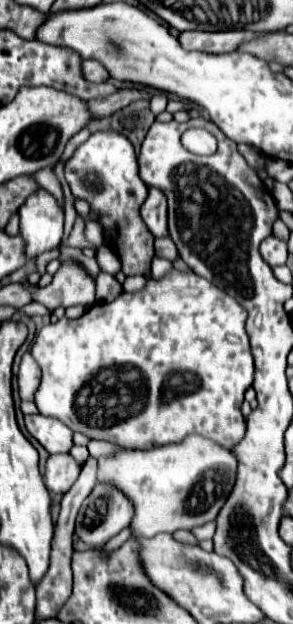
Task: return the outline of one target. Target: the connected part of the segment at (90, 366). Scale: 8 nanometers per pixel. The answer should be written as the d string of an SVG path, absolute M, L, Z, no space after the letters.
M172 270L164 278L154 280L148 278L146 286L138 292L122 292L114 302L100 302L94 304L84 312L84 316L76 320L60 318L58 322L52 322L48 326L42 326L38 332L34 344L32 344L32 356L42 368L42 382L40 388L34 394L34 402L38 406L38 412L44 416L54 416L62 420L70 430L82 432L88 438L106 440L112 444L128 446L128 448L154 448L164 444L174 444L184 440L190 432L198 432L208 440L214 440L216 444L222 444L224 448L236 446L244 434L246 434L246 420L240 412L240 406L244 402L244 392L252 386L254 380L254 360L250 356L250 340L246 336L246 318L248 312L224 290L214 286L212 282L200 278L194 272L180 272Z

